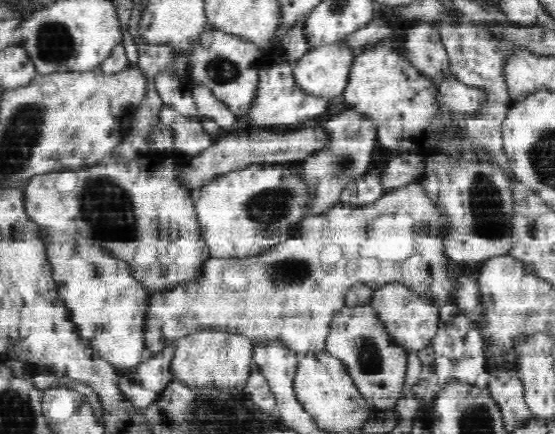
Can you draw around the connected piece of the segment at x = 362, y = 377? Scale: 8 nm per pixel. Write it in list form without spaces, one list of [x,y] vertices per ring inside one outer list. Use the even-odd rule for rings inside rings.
[[[371,298],[361,305],[345,305],[333,317],[325,347],[337,358],[343,359],[357,389],[364,394],[365,400],[375,412],[395,407],[395,402],[403,396],[409,350],[389,334],[386,324],[372,305]]]

